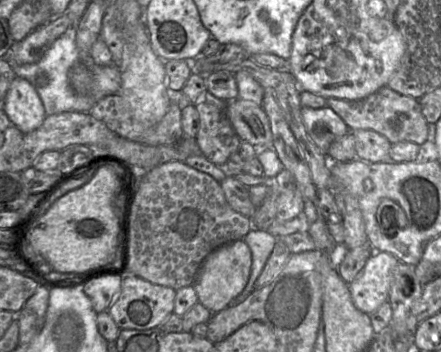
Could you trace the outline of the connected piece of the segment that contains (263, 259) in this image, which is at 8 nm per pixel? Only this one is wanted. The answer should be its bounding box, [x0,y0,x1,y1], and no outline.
[231,229,278,305]

